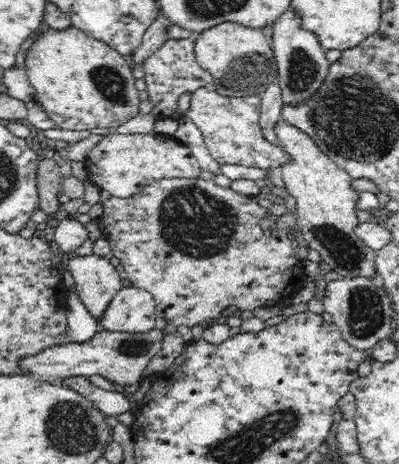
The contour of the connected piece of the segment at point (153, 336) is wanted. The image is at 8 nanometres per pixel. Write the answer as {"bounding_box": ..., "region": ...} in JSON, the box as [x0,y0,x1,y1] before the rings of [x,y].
{"bounding_box":[21,327,171,387],"region":[[[171,327],[164,330],[153,328],[147,333],[139,332],[110,332],[99,330],[93,338],[85,342],[70,342],[45,350],[37,357],[26,357],[21,361],[21,367],[34,378],[47,383],[60,383],[69,376],[101,378],[105,382],[115,383],[122,387],[137,385],[142,379],[143,372],[149,368],[154,357],[163,349],[163,344],[171,332]]]}

